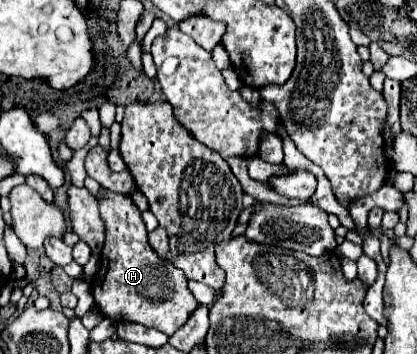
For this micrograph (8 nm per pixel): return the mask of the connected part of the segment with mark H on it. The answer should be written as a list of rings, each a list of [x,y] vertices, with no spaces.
[[[100,188],[100,216],[106,226],[106,242],[102,248],[98,274],[92,278],[94,302],[102,314],[112,320],[138,322],[172,336],[198,306],[188,290],[188,278],[170,262],[162,262],[148,246],[148,232],[142,212],[128,194]]]

